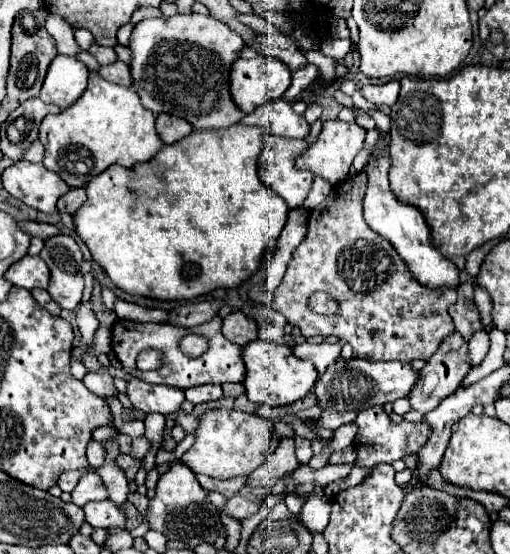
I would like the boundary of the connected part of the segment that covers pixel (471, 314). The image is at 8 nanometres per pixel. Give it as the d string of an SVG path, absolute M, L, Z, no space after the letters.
M471 282L459 284L457 294L459 294L459 298L449 308L449 314L451 314L453 322L455 322L457 332L461 332L461 336L465 336L465 340L469 340L475 330L483 330L479 310L477 310L477 306L473 302L473 284Z

